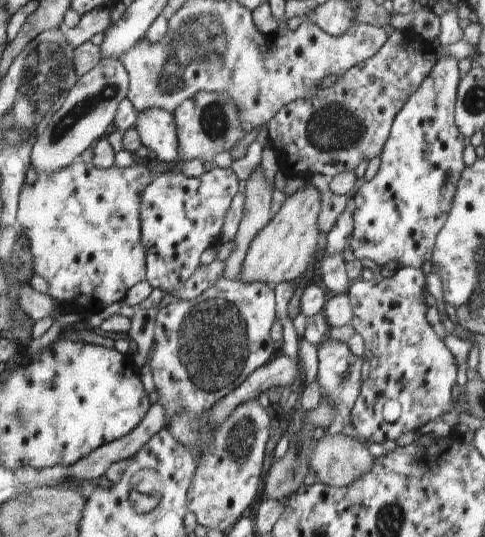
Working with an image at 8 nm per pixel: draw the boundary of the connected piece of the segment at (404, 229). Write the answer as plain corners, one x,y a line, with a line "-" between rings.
443,55
439,57
438,61
433,65
429,76
425,77
425,80
421,83
421,86
407,99
407,102
401,107
401,110
395,115
392,127
390,128
389,138
385,141
383,148
379,154
380,167
377,174
369,181
364,183
358,188
354,197
351,199
356,204
353,220
354,231
351,233
351,255
352,258
358,258
360,261
370,264
373,267
387,266
389,262
395,262
397,260
401,267
415,267
421,269
423,263
426,260
432,260
432,252
436,241
437,233
443,228
445,221
447,220
454,194
456,193
456,186
462,172
466,166
463,160
463,153
465,146
465,140
463,134
459,132
457,125
454,121
454,108
456,105
456,96
458,91
458,84
461,76
458,71
458,60
453,55

